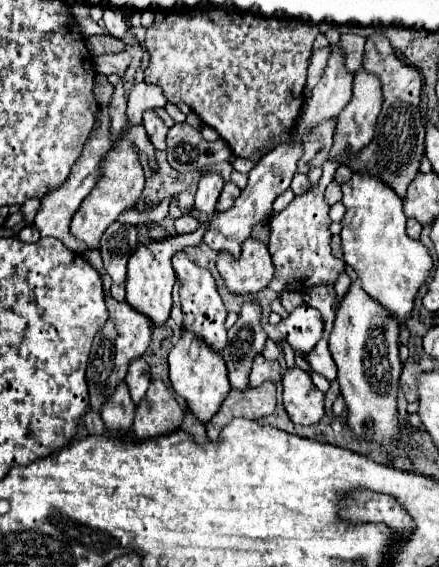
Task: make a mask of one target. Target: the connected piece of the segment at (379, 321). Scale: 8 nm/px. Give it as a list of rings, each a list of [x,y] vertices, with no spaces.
[[[359,278],[349,286],[335,310],[335,328],[329,338],[331,356],[339,368],[337,382],[347,402],[347,424],[363,438],[393,444],[403,432],[397,420],[397,388],[401,376],[399,322],[377,300],[367,296]]]

